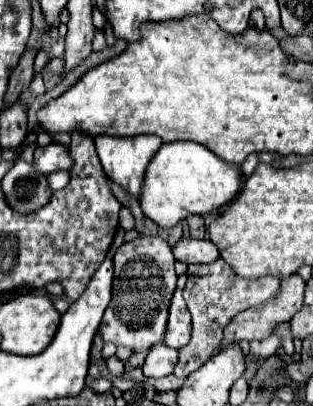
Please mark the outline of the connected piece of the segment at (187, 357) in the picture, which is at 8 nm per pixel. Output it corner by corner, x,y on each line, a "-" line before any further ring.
215,260
211,264
191,264
187,268
187,286
183,290
187,308
191,312
193,318
193,334
187,346
183,346
179,350
179,362
175,366
175,376
177,378
187,378
193,370
197,370
199,366
203,366
215,348
219,348
221,340
223,340
223,328
225,324
231,322
233,316
237,316
239,312
257,306
265,300
269,300
271,296
275,296
281,288
281,280
275,276
263,276
259,280
247,280
239,274
233,272
233,268
223,260

